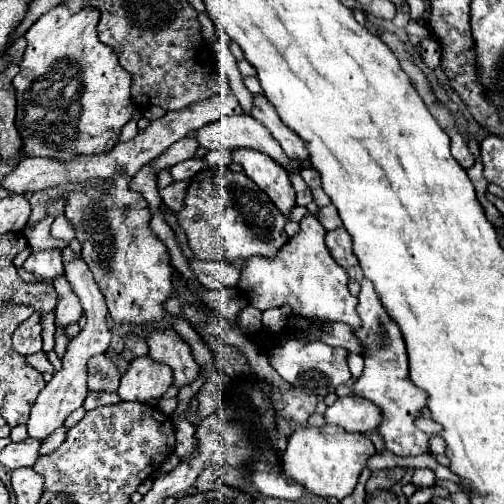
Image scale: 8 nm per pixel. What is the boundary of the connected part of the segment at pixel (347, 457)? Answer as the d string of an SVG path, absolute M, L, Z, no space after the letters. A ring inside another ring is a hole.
M325 424L321 428L307 426L291 434L285 450L283 472L287 478L295 480L315 496L343 500L353 492L359 474L367 464L367 458L373 454L375 454L375 446L365 434L343 432L343 428L335 428L331 424Z

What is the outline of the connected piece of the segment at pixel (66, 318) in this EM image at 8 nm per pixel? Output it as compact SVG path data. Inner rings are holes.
M57 276L53 280L53 286L57 290L57 308L55 308L55 324L65 328L67 324L71 322L77 322L83 314L83 308L81 308L81 302L79 298L75 296L75 292L71 290L69 282L67 282L67 276Z

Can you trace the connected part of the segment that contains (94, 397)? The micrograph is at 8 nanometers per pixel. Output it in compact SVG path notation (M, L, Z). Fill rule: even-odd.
M89 392L87 400L85 400L85 408L87 410L93 410L97 406L103 406L103 404L117 404L121 402L121 398L115 394L115 392Z

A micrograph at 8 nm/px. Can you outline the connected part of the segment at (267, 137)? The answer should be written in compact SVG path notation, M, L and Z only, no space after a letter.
M247 114L229 116L223 120L217 120L215 124L209 124L207 128L201 128L197 132L197 142L207 150L219 150L219 148L257 150L273 158L287 172L297 172L301 168L297 160L291 160L289 156L285 156L285 152L279 148L271 132L259 120Z

